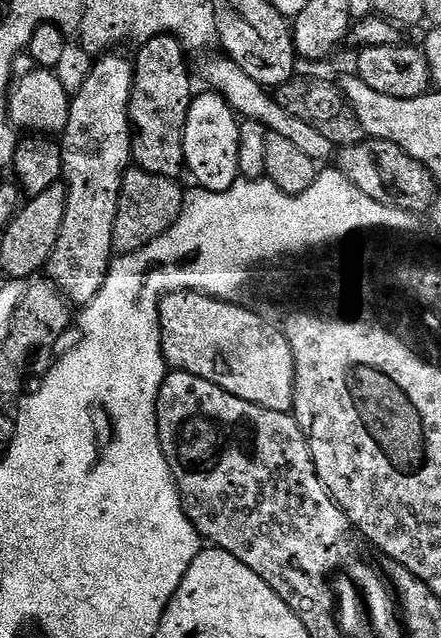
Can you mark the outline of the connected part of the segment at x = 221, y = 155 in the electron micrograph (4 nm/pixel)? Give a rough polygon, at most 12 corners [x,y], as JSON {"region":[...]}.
{"region":[[196,94],[185,167],[205,191],[240,178],[240,120],[220,95]]}

